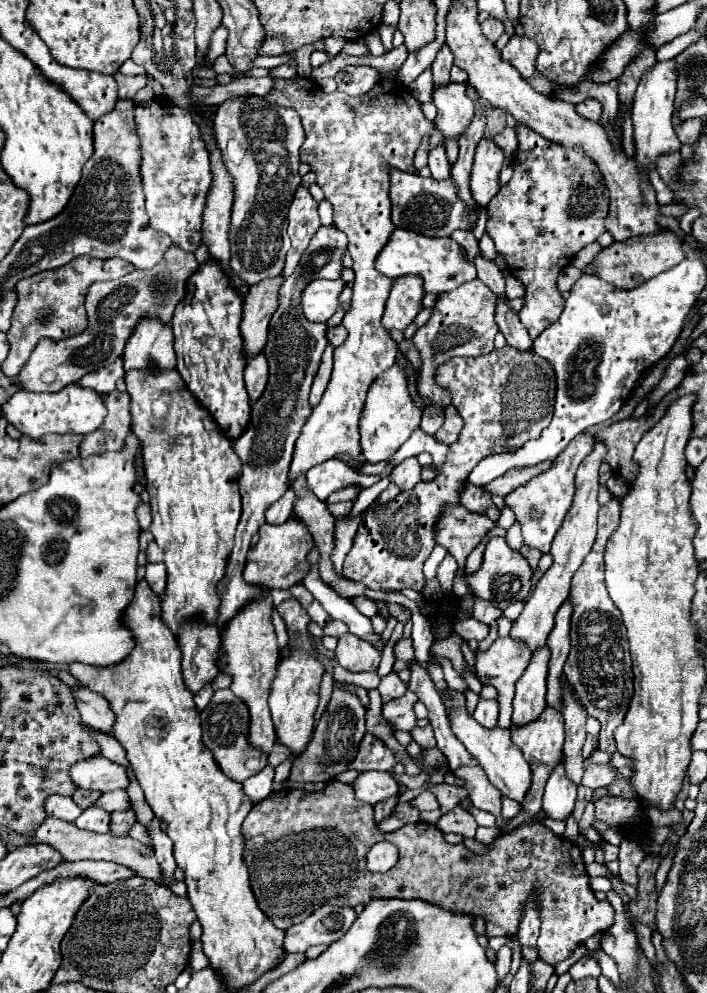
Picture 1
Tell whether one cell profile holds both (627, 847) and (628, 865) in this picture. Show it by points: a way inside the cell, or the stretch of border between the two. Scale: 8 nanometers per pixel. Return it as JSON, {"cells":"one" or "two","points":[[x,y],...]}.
{"cells":"one","points":[[625,858]]}

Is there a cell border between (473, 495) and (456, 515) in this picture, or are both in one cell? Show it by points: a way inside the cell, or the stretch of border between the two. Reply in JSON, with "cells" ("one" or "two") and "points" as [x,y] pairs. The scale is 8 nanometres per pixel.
{"cells":"two","points":[[461,505],[465,506],[470,512],[479,512],[481,515],[486,515],[489,519],[497,521]]}

